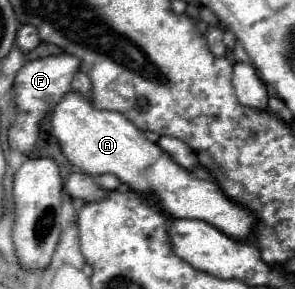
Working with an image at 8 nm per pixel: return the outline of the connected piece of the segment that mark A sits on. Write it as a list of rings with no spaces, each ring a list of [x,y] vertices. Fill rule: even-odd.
[[[69,91],[51,109],[49,117],[53,135],[71,165],[89,175],[113,173],[139,193],[155,193],[163,205],[163,211],[173,219],[199,219],[233,239],[251,237],[251,227],[255,223],[251,211],[227,199],[215,181],[195,179],[191,173],[179,167],[161,147],[157,147],[157,143],[145,139],[145,135],[121,113],[95,109],[85,95]]]

